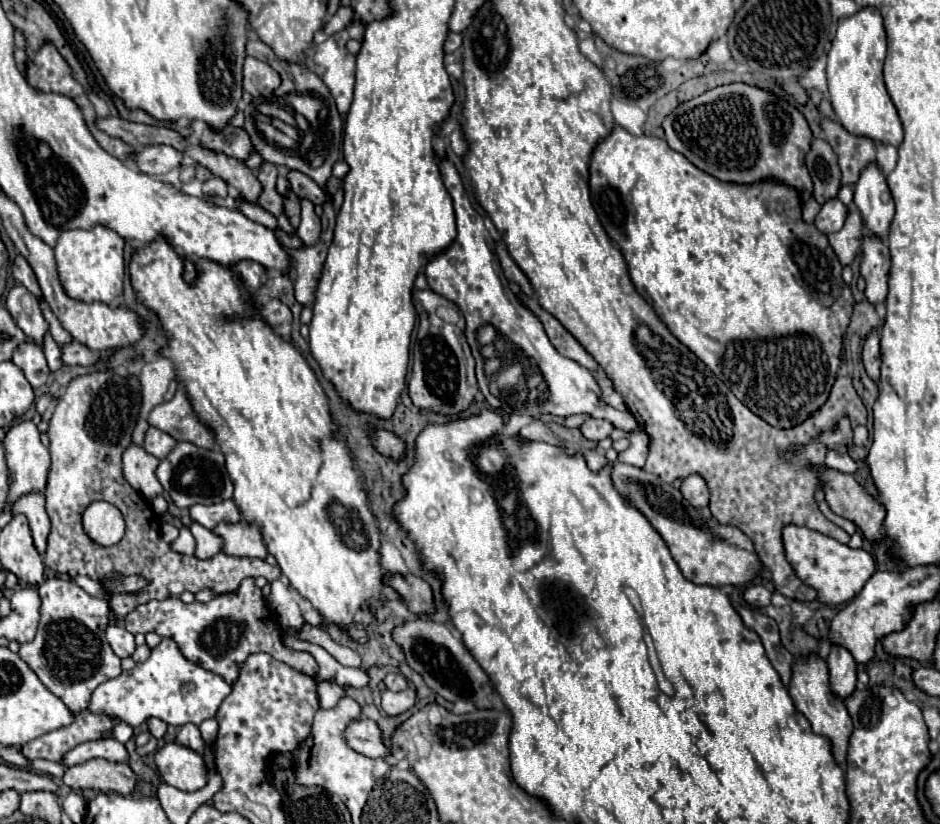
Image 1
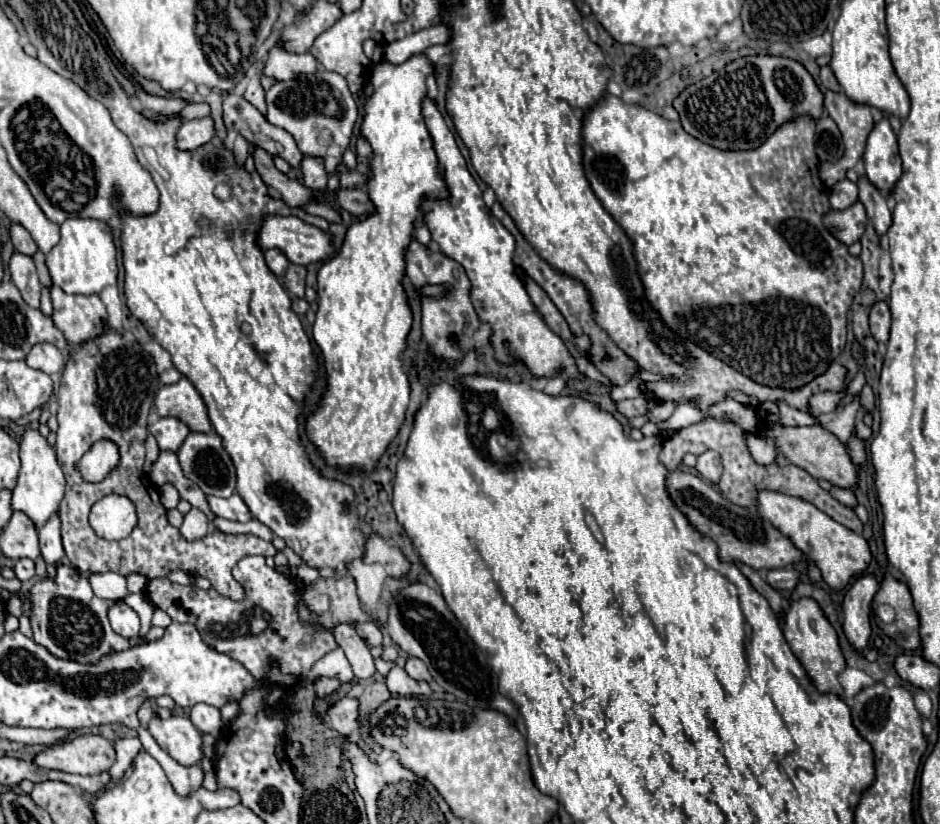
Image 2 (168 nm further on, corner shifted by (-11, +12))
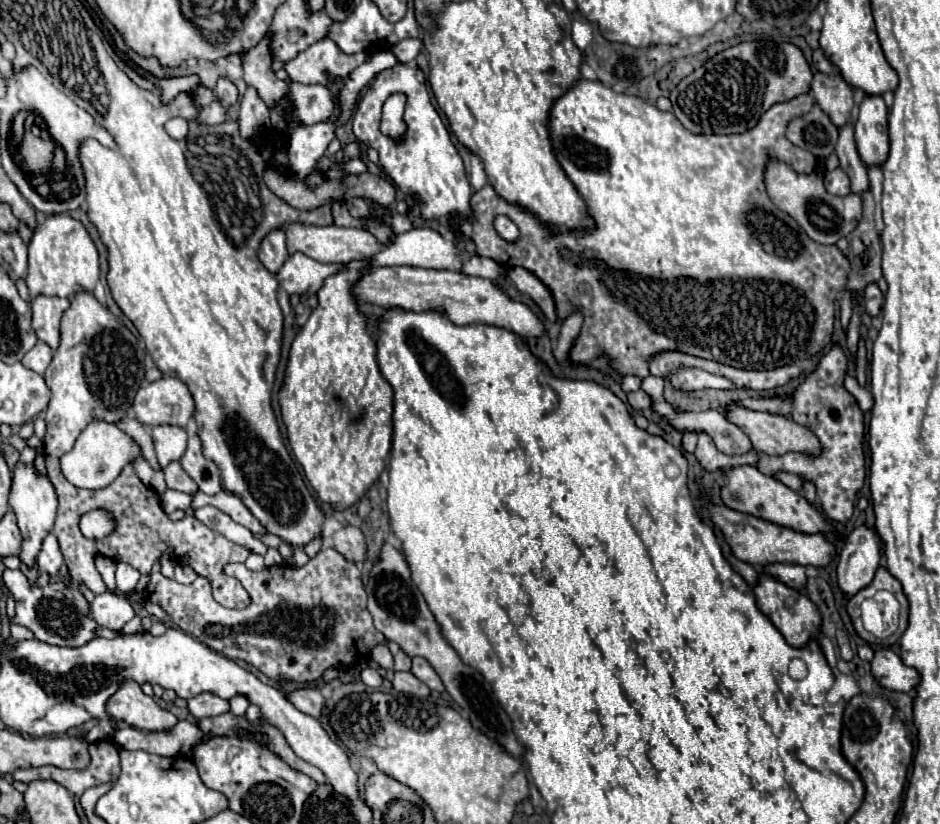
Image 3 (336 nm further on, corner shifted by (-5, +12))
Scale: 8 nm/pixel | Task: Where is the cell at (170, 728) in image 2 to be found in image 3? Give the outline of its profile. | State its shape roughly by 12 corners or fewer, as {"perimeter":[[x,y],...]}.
{"perimeter":[[134,682],[108,700],[116,720],[146,732],[178,722]]}

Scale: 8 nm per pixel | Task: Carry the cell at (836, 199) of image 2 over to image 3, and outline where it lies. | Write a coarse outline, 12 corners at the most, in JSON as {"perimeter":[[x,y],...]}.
{"perimeter":[[840,168],[824,174],[832,196],[848,196],[850,180]]}

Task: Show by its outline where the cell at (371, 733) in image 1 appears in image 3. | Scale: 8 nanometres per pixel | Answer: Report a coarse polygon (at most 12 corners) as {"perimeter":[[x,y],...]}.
{"perimeter":[[316,688],[296,690],[288,700],[304,714],[318,718],[326,700]]}

